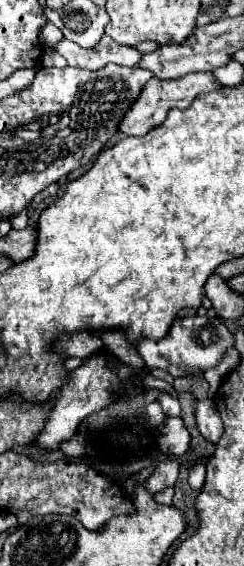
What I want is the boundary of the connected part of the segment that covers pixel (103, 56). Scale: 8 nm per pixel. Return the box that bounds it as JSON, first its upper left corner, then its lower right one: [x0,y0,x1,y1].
[54,36,142,70]

